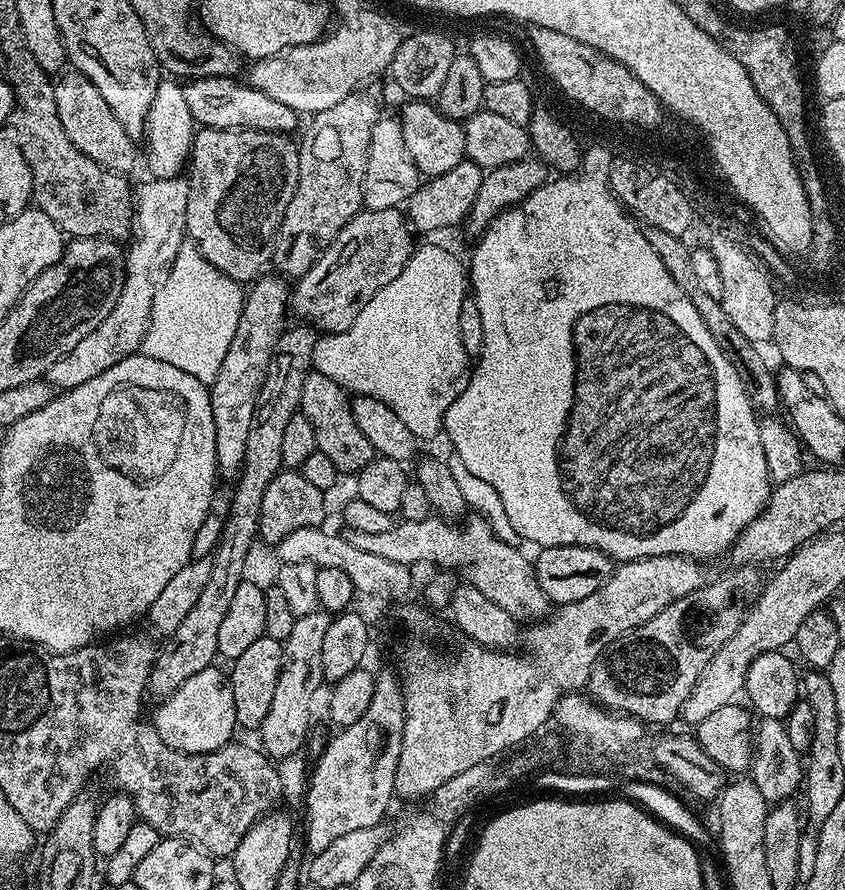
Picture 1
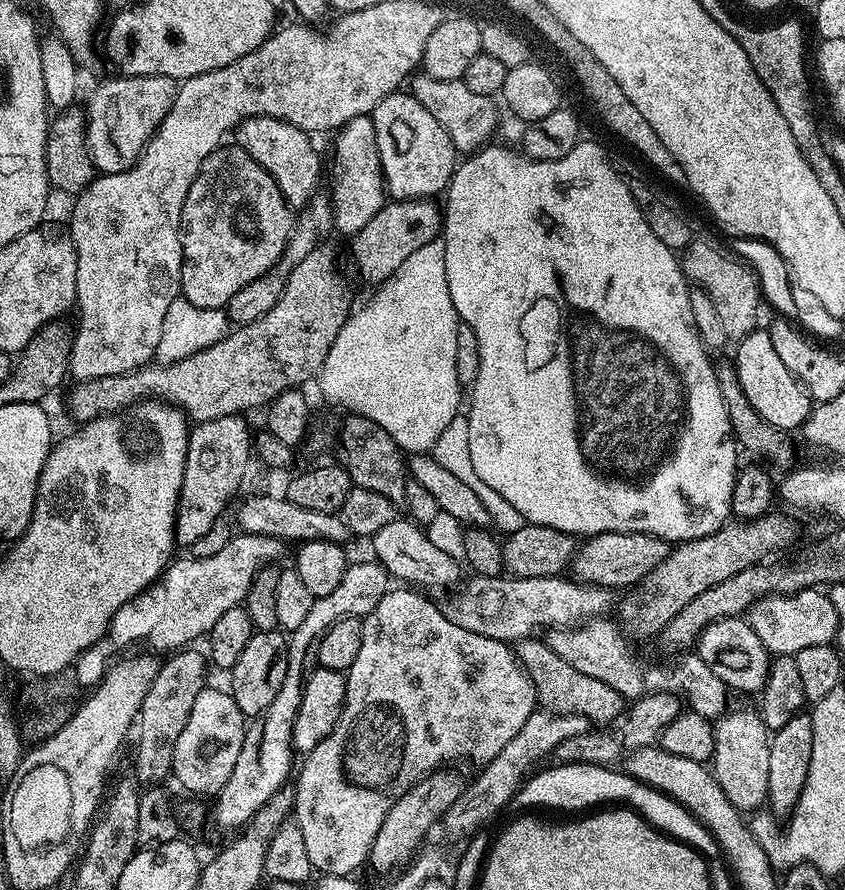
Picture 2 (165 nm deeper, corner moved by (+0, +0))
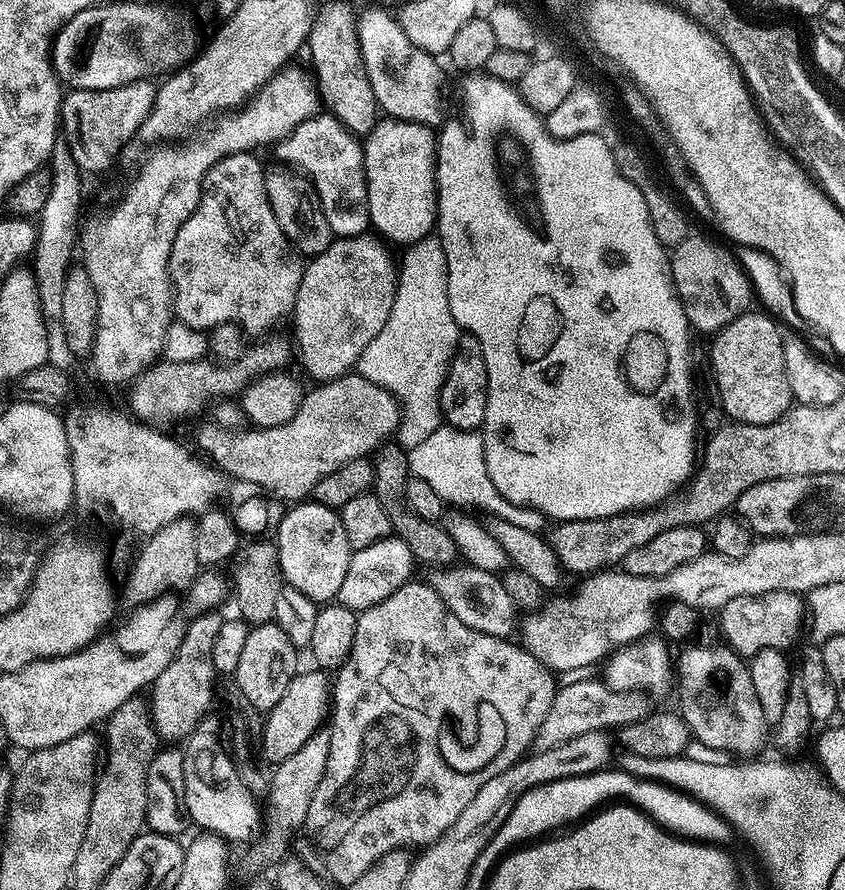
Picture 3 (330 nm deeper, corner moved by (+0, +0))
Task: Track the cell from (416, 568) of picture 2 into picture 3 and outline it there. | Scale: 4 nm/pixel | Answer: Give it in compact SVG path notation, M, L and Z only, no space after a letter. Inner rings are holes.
M471 566L453 567L451 570L440 570L431 577L430 583L436 592L446 602L448 612L458 618L458 622L466 622L470 630L478 630L491 636L511 637L512 631L517 631L518 610L514 602L510 602L510 594L506 594L503 579L495 572L487 572Z

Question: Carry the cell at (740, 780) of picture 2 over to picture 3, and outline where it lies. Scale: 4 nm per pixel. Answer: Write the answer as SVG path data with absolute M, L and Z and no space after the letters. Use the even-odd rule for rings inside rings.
M704 642L702 644L692 644L686 647L678 656L676 656L674 662L674 674L676 677L676 687L678 686L678 711L680 717L686 722L689 733L698 741L706 742L706 746L714 746L714 750L726 750L731 752L733 755L739 756L742 755L742 758L748 758L751 752L756 752L764 744L764 739L769 739L770 736L770 725L766 722L766 718L762 718L762 706L759 705L758 694L755 693L754 682L751 681L750 672L747 663L743 657L737 655L732 648L729 648L728 645L717 642L717 644L710 644Z

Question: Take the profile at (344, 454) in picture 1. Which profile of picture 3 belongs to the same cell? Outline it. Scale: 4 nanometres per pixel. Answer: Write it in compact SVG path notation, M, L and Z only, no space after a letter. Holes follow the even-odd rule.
M385 443L375 457L374 467L376 469L376 481L372 487L374 494L378 502L382 502L386 514L390 514L394 535L402 542L406 542L406 546L410 546L413 561L420 563L421 560L422 563L429 564L432 570L444 570L455 565L458 560L458 549L450 534L439 523L423 520L409 511L407 499L404 497L410 477L407 451L401 448L399 443Z

